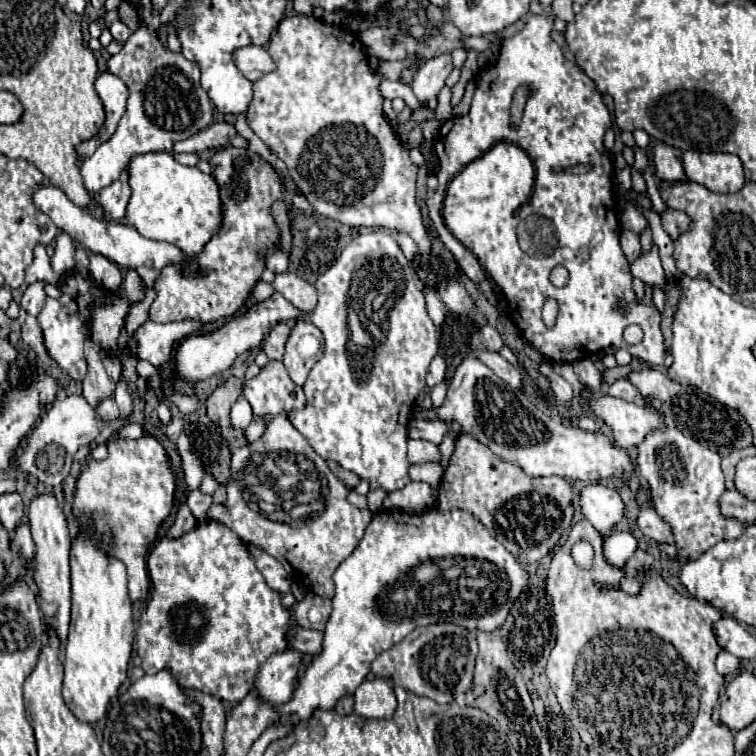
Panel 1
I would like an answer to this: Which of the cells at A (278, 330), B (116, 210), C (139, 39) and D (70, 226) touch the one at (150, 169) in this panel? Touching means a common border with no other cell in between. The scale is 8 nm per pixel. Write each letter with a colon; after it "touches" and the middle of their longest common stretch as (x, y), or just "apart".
A: apart
B: touches (129, 192)
C: touches (145, 153)
D: touches (157, 239)

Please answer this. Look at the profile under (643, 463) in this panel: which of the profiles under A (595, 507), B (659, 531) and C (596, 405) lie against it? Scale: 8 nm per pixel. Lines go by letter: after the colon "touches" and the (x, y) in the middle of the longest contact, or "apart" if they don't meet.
A: apart
B: touches (664, 521)
C: touches (648, 432)

